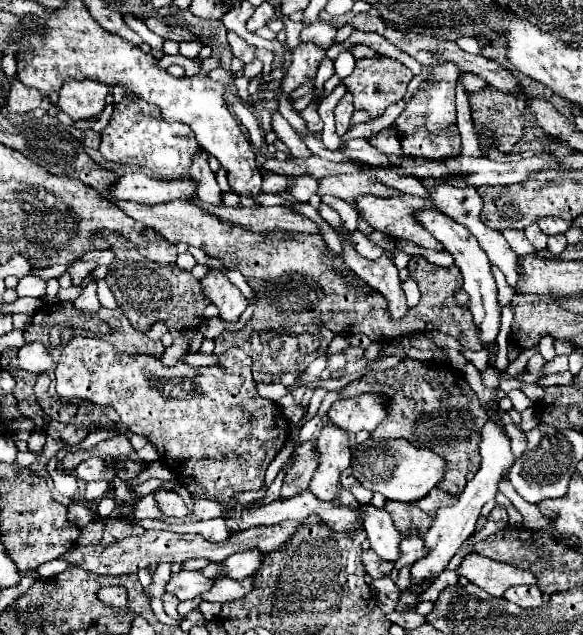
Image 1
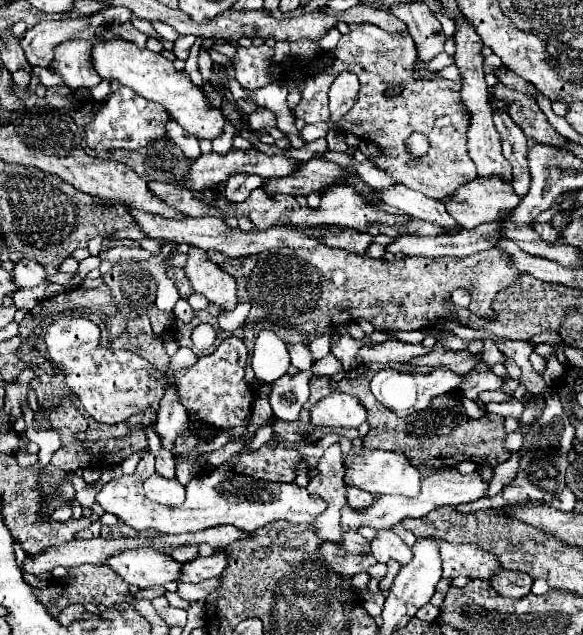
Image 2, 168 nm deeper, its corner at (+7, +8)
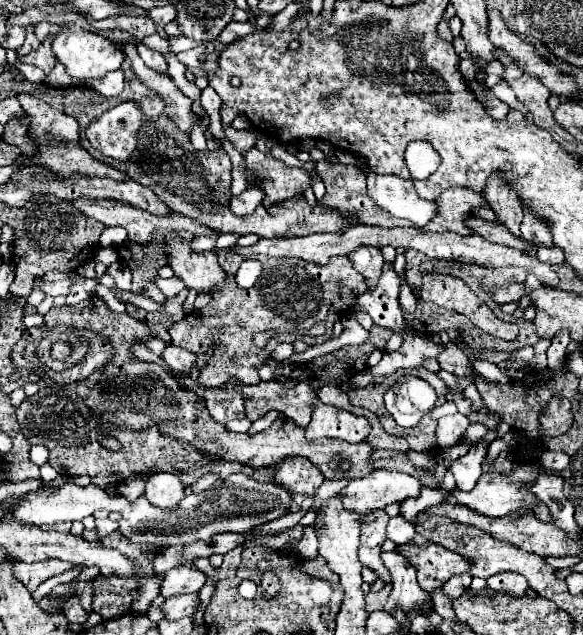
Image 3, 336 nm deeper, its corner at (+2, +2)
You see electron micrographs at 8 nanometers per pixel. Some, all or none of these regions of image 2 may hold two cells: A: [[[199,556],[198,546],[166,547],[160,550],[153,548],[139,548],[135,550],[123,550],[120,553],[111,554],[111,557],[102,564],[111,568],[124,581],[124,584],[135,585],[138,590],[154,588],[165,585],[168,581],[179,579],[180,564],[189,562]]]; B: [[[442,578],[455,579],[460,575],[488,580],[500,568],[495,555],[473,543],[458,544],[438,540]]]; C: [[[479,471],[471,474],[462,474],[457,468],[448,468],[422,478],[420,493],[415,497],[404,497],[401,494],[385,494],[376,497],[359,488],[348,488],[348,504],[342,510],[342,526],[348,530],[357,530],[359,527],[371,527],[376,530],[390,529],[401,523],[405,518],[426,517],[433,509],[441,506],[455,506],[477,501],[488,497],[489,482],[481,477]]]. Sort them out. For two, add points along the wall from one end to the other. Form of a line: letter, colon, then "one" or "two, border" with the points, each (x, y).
A: two, border (160, 551), (172, 557), (179, 564)
B: one
C: two, border (376, 497), (373, 503), (363, 511), (355, 511), (348, 503)

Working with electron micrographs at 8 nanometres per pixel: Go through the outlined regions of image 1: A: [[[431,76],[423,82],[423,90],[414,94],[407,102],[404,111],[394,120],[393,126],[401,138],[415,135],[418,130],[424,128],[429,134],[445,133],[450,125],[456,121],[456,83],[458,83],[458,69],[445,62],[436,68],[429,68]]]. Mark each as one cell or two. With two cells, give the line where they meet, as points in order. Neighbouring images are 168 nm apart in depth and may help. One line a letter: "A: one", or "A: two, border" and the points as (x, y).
A: one

